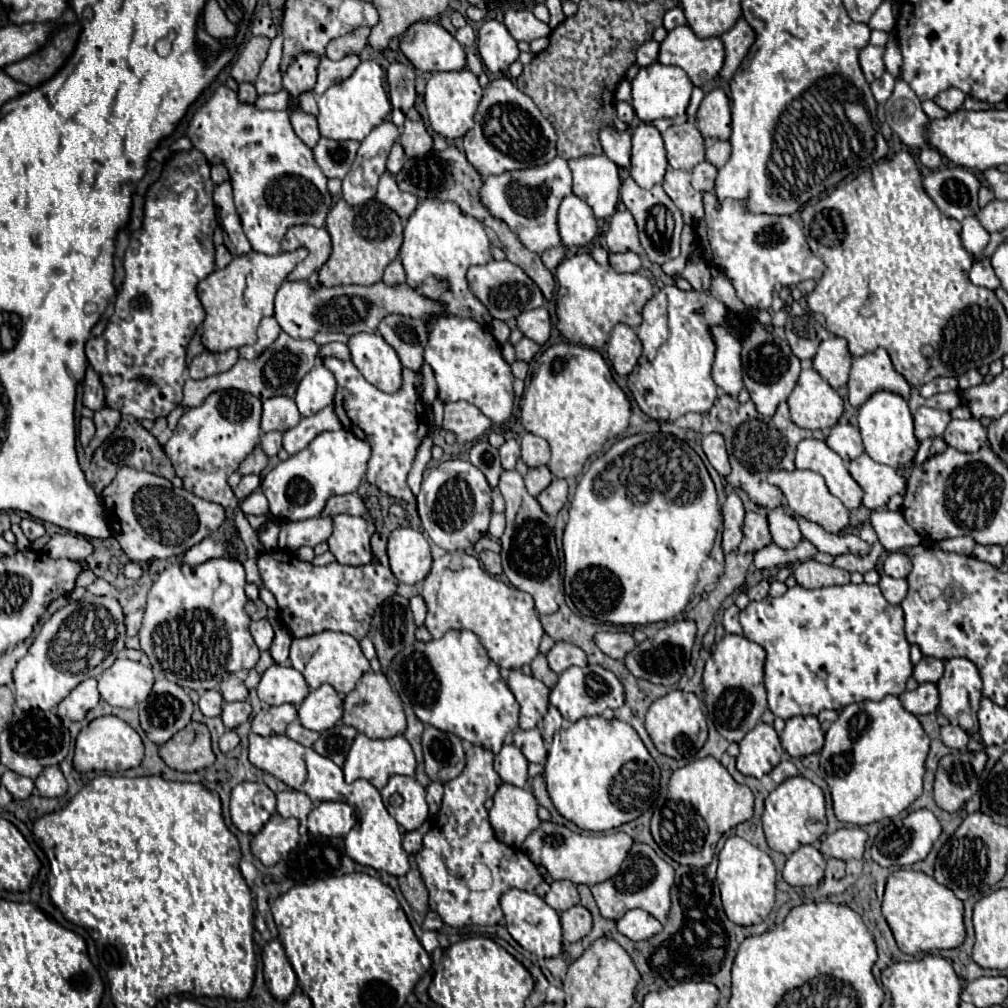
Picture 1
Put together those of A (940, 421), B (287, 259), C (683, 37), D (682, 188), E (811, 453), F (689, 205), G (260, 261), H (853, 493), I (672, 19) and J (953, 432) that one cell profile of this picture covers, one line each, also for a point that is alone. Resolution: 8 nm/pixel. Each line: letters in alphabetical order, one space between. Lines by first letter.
A
B G
C
D F
E H
I
J

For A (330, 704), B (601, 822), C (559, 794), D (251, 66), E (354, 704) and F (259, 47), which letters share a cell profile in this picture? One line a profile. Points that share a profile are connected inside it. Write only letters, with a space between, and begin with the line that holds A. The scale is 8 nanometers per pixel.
A
B C
D F
E

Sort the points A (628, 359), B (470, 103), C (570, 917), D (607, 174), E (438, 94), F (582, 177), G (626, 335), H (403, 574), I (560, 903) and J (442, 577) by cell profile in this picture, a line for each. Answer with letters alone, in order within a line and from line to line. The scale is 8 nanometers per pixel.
A G
B E
C
D F
H
I
J

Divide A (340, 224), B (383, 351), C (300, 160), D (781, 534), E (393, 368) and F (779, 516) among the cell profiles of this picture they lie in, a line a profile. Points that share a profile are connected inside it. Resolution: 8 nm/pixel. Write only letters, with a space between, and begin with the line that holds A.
A
B E
C
D F

